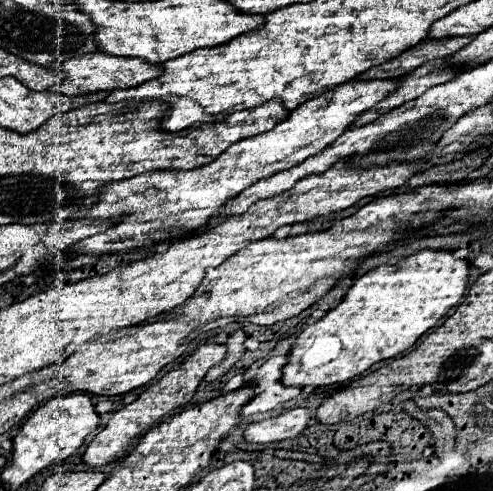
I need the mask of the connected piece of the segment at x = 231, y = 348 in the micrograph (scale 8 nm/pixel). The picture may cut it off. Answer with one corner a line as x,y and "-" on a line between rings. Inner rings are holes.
235,330
231,336
229,336
229,342
227,342
227,356
223,362
219,362
217,366
213,366
209,372
207,372
207,382
215,382
217,378
221,378
223,374
227,374
235,362
245,354
245,346
243,342
247,340
247,334
243,330

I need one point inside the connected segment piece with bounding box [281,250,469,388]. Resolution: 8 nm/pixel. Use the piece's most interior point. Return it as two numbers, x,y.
386,311

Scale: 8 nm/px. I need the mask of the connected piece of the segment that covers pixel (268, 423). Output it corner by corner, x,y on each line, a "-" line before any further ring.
305,408
287,410
275,418
251,422
245,428
243,438
249,444
267,444
267,442
277,442
285,438
295,438
307,428
309,420
311,420
311,414

